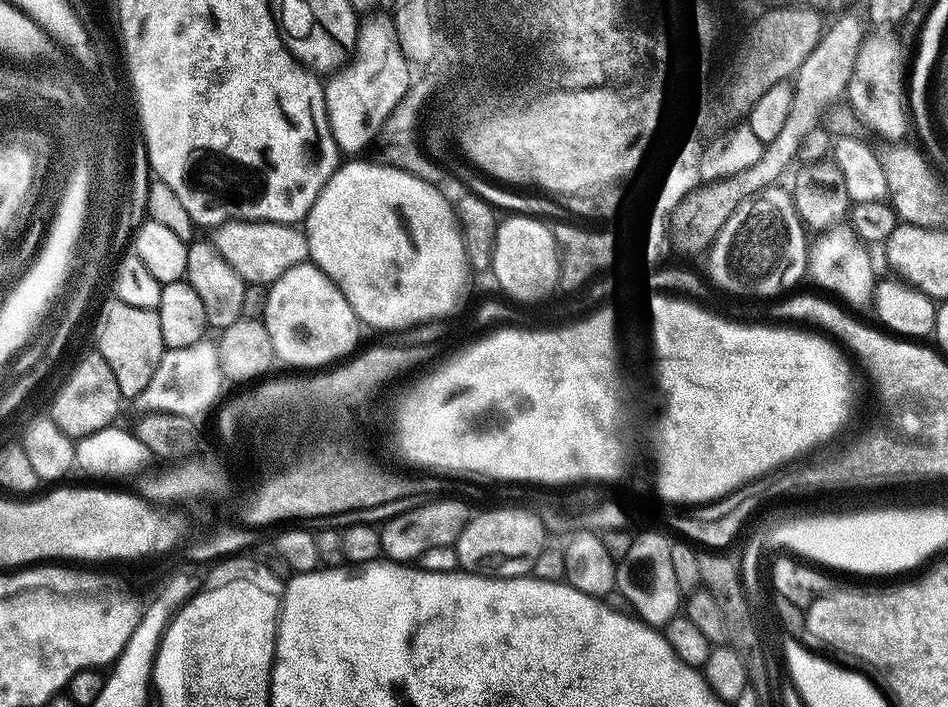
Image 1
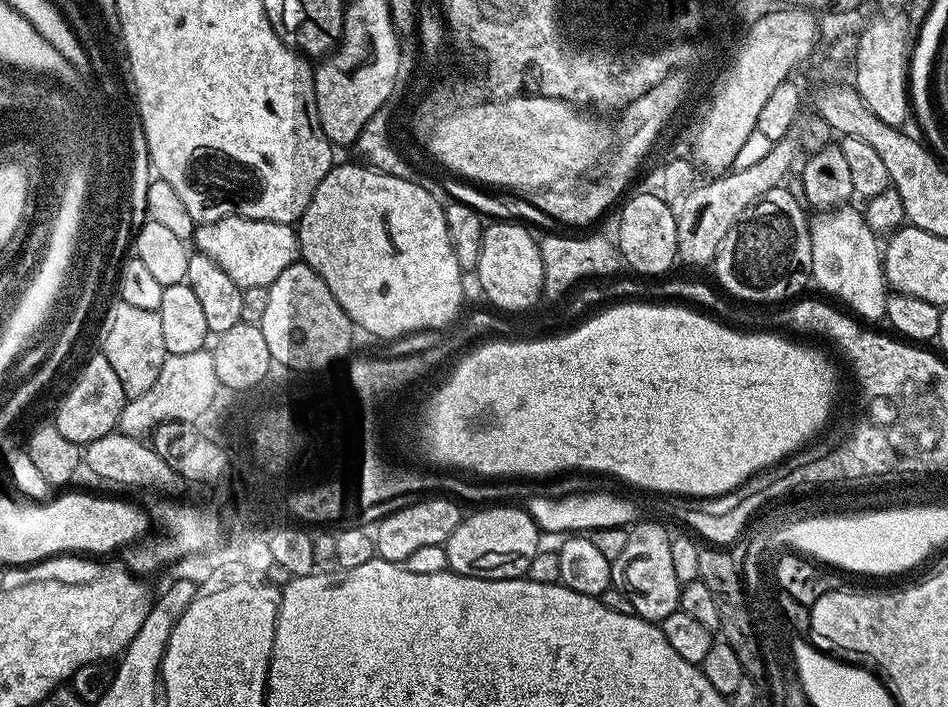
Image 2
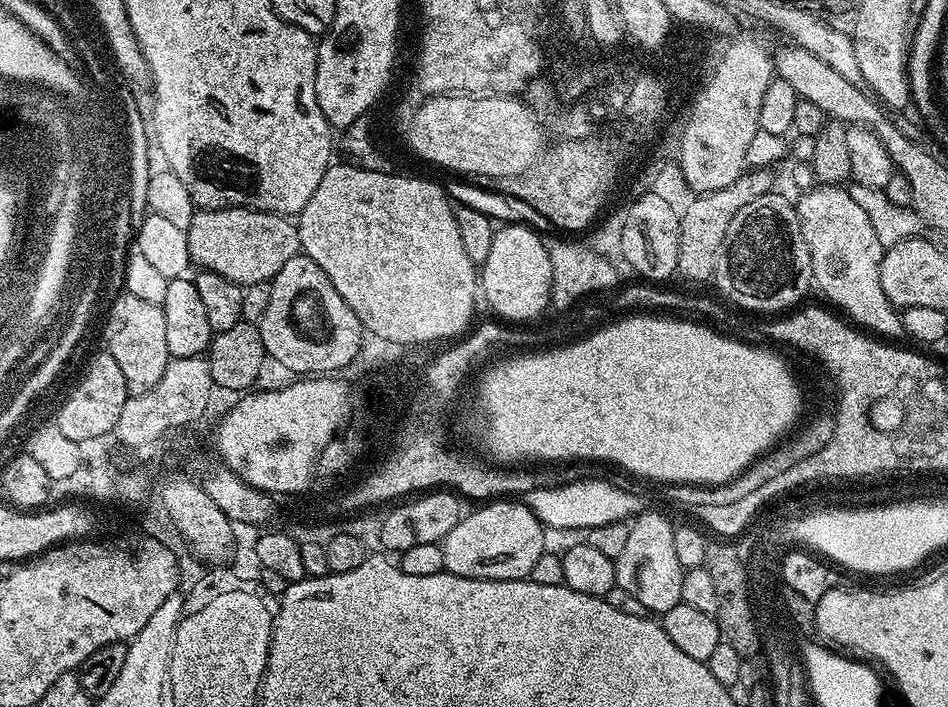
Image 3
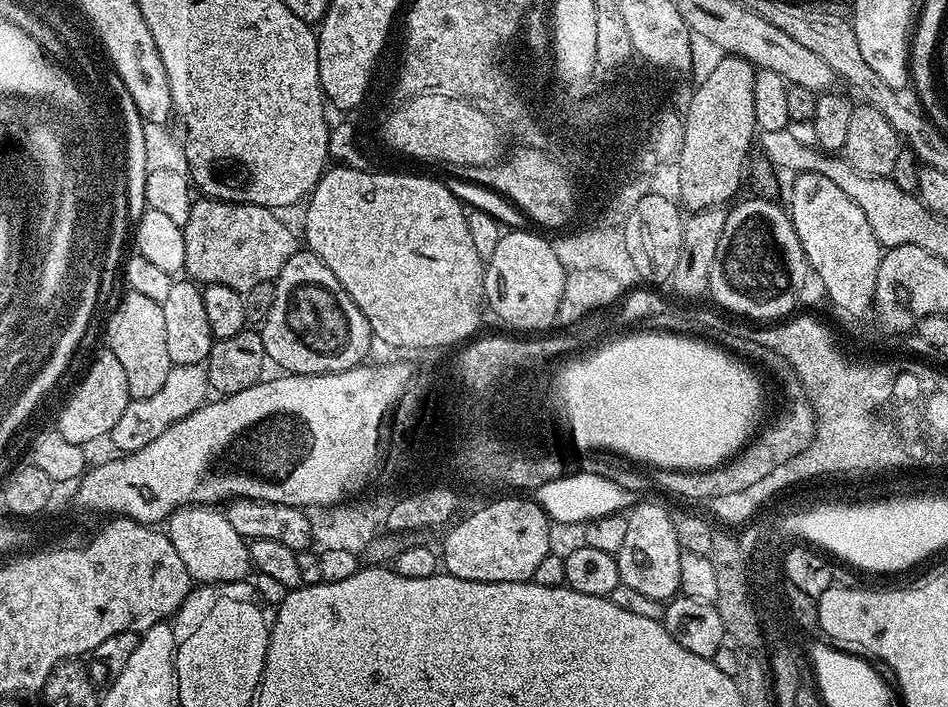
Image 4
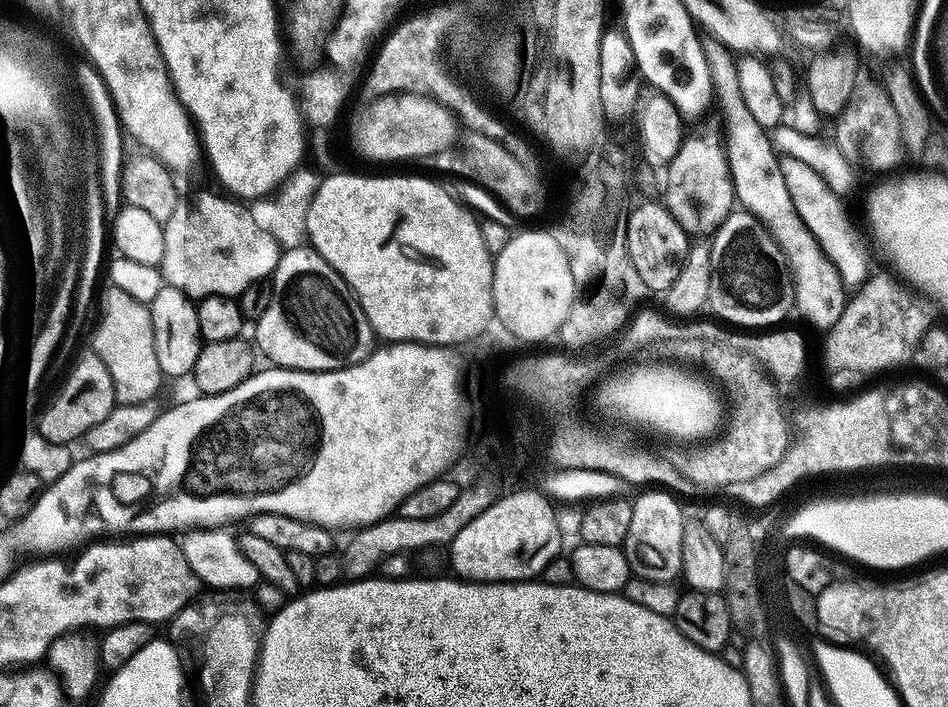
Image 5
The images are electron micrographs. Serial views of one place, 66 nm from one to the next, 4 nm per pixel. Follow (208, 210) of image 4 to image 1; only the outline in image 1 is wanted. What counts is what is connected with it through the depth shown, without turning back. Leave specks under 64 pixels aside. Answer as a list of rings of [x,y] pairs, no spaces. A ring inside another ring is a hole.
[[[232,220],[219,225],[210,236],[218,254],[234,266],[245,285],[262,284],[270,286],[286,270],[305,263],[309,259],[308,240],[299,227],[291,224],[271,224],[265,220]]]

